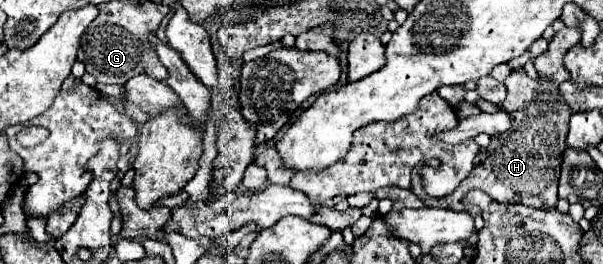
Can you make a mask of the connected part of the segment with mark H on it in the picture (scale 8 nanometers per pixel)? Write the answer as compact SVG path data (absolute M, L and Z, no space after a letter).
M515 70L505 78L507 96L497 108L511 114L511 128L505 134L493 136L487 146L487 158L479 164L473 174L469 174L457 190L445 202L461 200L469 190L481 188L493 200L501 204L525 204L533 208L555 208L557 206L557 186L561 174L561 158L567 148L565 138L569 132L571 110L559 96L555 84L541 84L531 80L525 70Z

